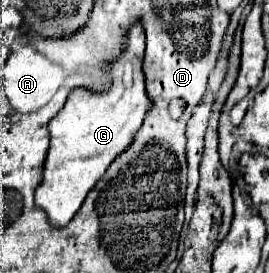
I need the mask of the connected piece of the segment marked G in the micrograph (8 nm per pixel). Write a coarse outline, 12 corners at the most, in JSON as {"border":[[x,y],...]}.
{"border":[[135,24],[109,92],[73,90],[49,124],[35,204],[81,208],[151,106]]}

